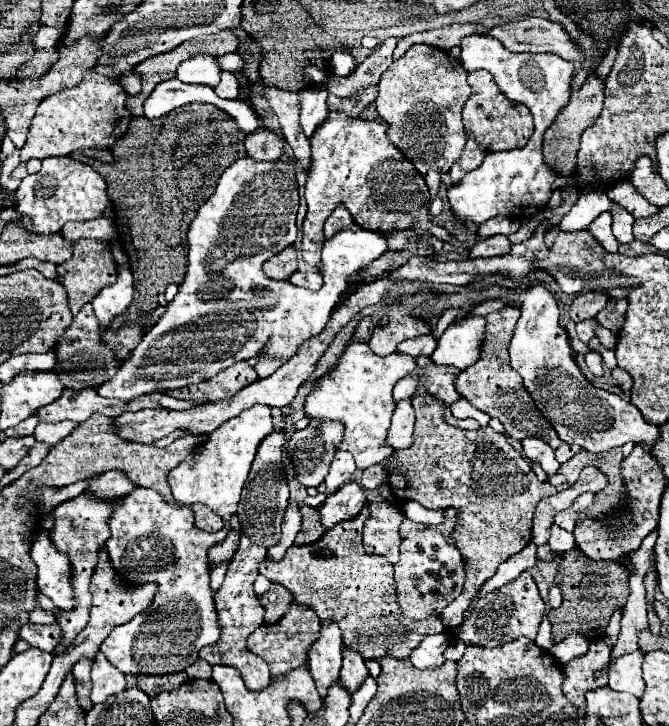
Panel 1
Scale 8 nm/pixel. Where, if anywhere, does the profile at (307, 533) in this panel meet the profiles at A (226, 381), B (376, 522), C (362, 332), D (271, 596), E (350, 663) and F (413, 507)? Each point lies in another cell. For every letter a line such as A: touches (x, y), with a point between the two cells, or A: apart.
A: apart
B: apart
C: apart
D: apart
E: apart
F: apart

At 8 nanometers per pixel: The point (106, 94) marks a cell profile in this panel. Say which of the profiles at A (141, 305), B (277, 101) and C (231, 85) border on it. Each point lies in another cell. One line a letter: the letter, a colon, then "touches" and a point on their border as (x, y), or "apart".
A: touches (124, 133)
B: apart
C: apart

